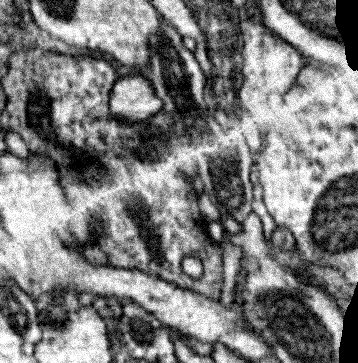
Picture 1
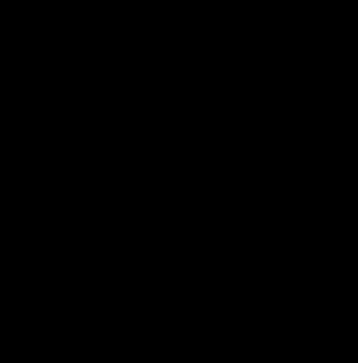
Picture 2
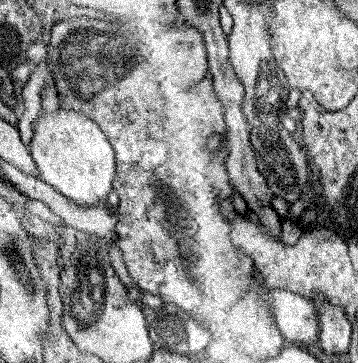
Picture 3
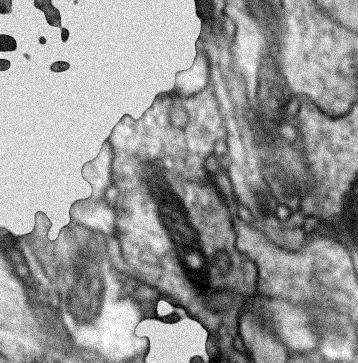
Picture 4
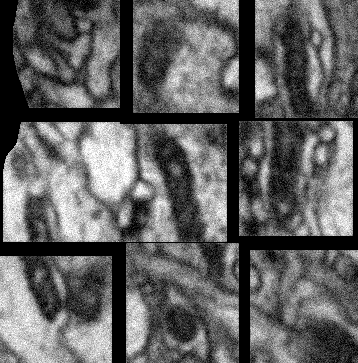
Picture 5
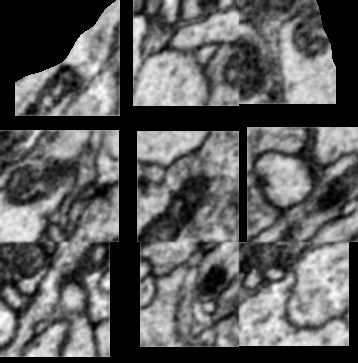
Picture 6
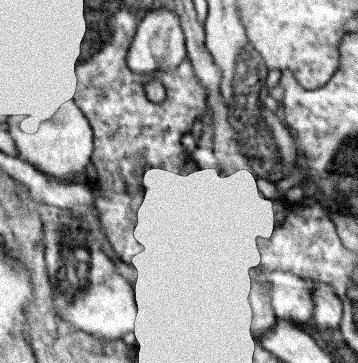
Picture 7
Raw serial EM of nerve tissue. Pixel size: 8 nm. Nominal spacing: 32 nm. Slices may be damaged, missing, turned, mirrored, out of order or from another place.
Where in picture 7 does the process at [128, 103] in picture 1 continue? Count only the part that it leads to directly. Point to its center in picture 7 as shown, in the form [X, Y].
[160, 44]

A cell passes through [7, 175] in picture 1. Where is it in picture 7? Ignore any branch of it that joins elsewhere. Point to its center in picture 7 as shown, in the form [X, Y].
[50, 131]

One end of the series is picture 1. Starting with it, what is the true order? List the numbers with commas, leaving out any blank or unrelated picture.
1, 5, 6, 4, 3, 7

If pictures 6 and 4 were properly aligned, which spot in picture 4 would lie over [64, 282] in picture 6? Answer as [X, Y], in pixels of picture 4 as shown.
[206, 304]

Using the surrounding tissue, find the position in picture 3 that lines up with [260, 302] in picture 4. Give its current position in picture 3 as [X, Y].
[255, 296]

